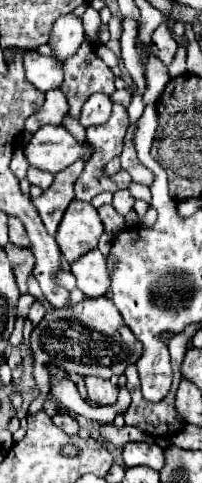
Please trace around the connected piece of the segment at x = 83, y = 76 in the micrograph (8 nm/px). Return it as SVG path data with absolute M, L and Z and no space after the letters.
M86 37L82 47L76 51L74 57L70 57L70 61L66 61L64 65L64 83L60 85L60 91L66 95L68 99L68 105L70 105L70 111L66 113L64 121L62 121L62 127L66 127L70 133L86 133L86 129L80 125L80 111L82 111L82 105L86 103L86 99L94 93L106 93L106 95L112 95L116 91L114 87L114 73L110 71L110 67L106 67L106 63L96 55L96 45Z

